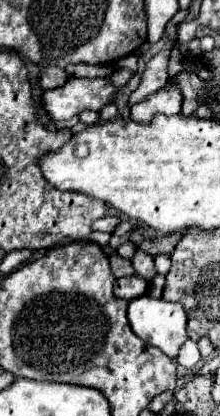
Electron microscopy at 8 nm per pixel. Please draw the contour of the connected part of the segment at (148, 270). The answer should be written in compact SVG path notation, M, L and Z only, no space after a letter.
M141 251L135 253L135 257L131 259L131 263L133 263L135 275L141 277L141 279L145 279L145 281L151 281L157 275L155 273L155 265L153 265L153 257L149 257L149 255L141 253Z

